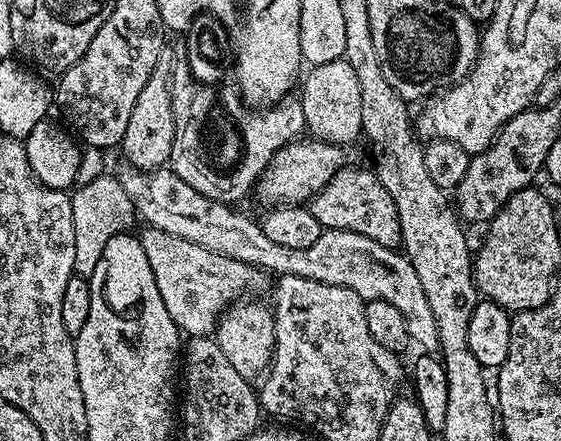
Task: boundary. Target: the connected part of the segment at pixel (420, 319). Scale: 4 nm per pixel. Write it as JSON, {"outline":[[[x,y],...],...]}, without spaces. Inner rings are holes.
{"outline":[[[126,162],[120,165],[119,169],[114,169],[113,175],[132,199],[136,213],[142,219],[144,216],[150,227],[165,230],[165,234],[173,234],[177,238],[185,238],[197,246],[205,246],[205,250],[213,250],[213,254],[237,258],[268,274],[309,278],[329,286],[345,286],[363,297],[364,301],[389,302],[397,306],[401,314],[405,314],[405,326],[409,326],[411,344],[420,344],[423,347],[420,349],[427,354],[439,352],[437,318],[433,318],[433,309],[425,298],[425,290],[421,290],[417,270],[413,270],[402,251],[381,246],[373,242],[373,238],[365,238],[365,234],[340,228],[324,228],[321,238],[317,238],[313,246],[305,246],[305,250],[293,250],[290,246],[281,246],[265,238],[265,230],[258,219],[250,220],[245,213],[234,212],[229,205],[223,204],[222,199],[205,198],[205,194],[193,190],[193,186],[177,178],[170,167],[142,172]]]}

